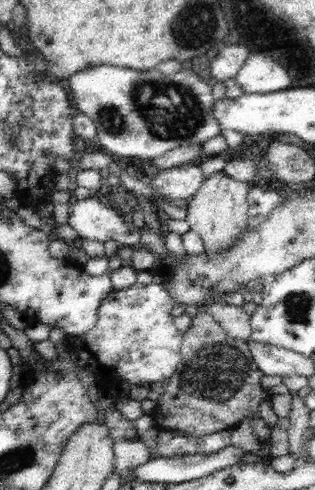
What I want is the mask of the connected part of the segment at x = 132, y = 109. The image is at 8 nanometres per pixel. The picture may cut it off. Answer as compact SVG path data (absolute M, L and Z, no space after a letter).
M97 66L71 74L69 86L65 88L71 105L76 112L89 116L97 127L99 149L115 156L139 156L145 162L163 156L173 149L205 142L221 131L219 123L213 118L213 93L208 81L201 80L192 69L165 76L156 68L137 72L115 66Z

